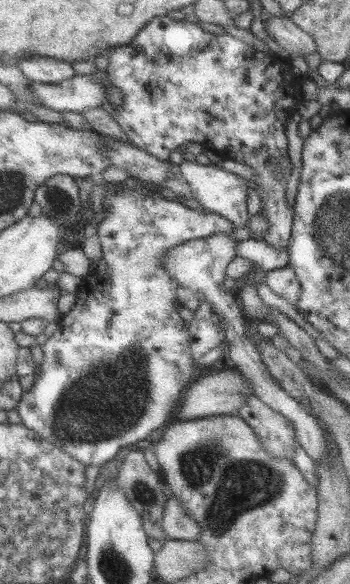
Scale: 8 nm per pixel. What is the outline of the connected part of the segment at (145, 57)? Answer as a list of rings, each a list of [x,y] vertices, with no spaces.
[[[169,16],[155,17],[143,30],[140,30],[138,36],[135,37],[135,40],[131,44],[113,47],[108,50],[106,55],[109,58],[107,67],[109,78],[125,94],[125,102],[119,108],[114,107],[112,115],[123,126],[123,130],[129,134],[133,145],[150,152],[150,154],[153,154],[153,156],[159,158],[161,161],[169,161],[173,151],[181,151],[181,148],[185,149],[187,143],[197,142],[205,149],[220,154],[219,157],[221,160],[237,160],[238,163],[244,163],[252,167],[257,174],[253,182],[261,189],[262,198],[264,199],[265,217],[269,223],[269,228],[264,234],[264,239],[273,248],[277,248],[277,250],[288,248],[294,230],[294,217],[296,213],[294,206],[293,208],[289,208],[289,202],[287,202],[287,196],[285,196],[287,194],[287,178],[293,172],[293,164],[291,164],[291,158],[289,158],[289,140],[287,140],[287,134],[285,134],[285,124],[291,120],[294,112],[297,113],[299,106],[302,106],[302,102],[306,101],[305,96],[301,94],[303,92],[303,83],[301,83],[299,76],[293,73],[291,61],[278,57],[271,51],[263,52],[263,50],[257,50],[249,42],[235,38],[228,33],[212,34],[203,30],[196,23],[187,22],[184,19],[174,20],[173,18],[169,18]]]

